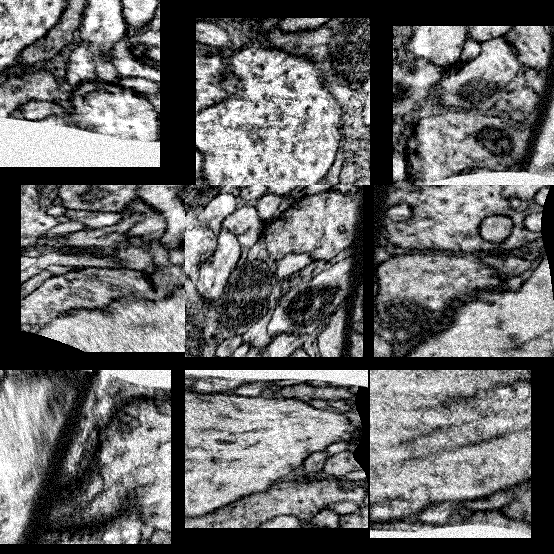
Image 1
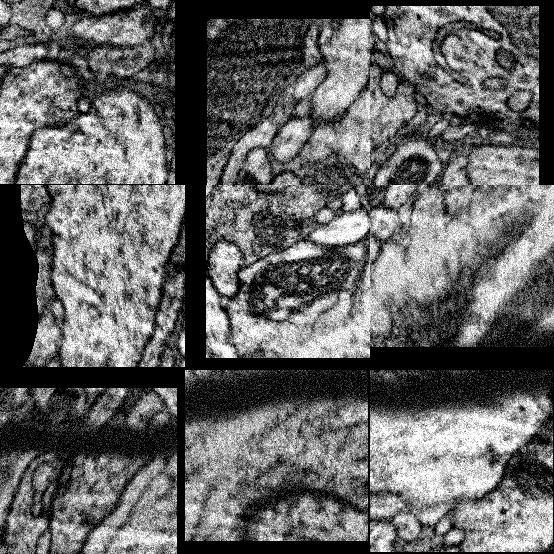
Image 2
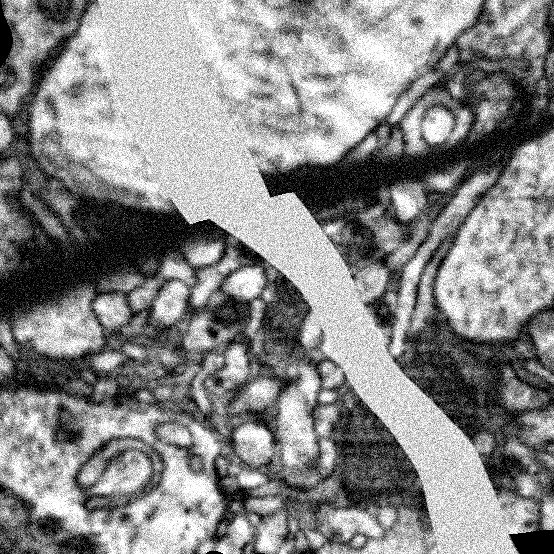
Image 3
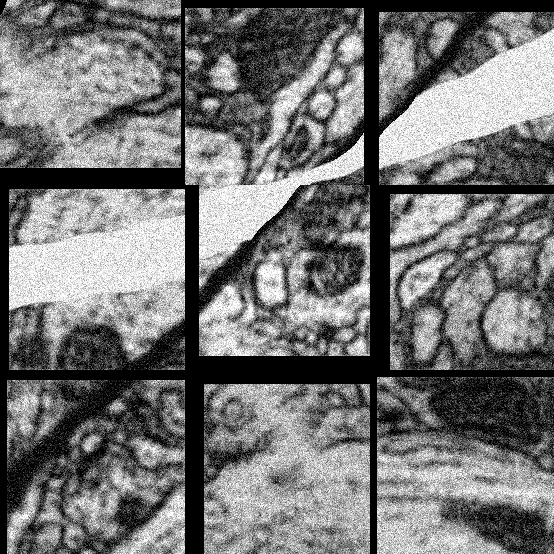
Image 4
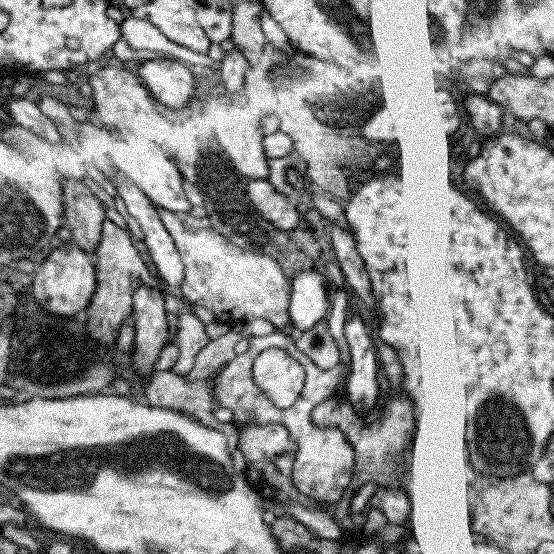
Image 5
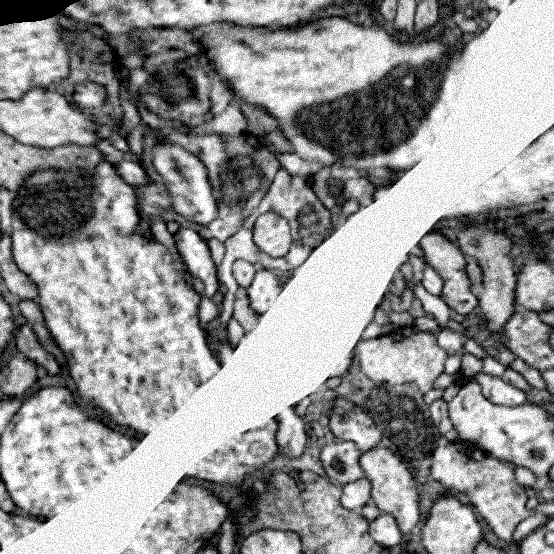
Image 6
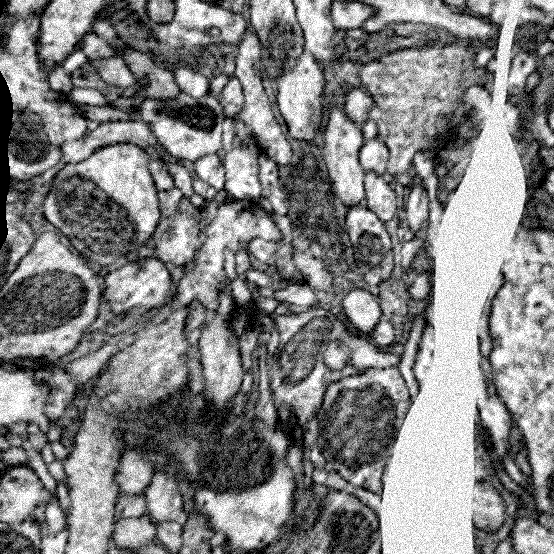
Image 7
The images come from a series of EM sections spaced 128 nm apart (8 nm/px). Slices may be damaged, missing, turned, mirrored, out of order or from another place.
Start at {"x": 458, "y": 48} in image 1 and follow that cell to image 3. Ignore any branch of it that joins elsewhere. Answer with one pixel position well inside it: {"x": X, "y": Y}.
{"x": 250, "y": 281}

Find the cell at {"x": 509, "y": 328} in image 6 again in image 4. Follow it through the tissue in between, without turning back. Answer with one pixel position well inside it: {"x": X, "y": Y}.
{"x": 511, "y": 260}

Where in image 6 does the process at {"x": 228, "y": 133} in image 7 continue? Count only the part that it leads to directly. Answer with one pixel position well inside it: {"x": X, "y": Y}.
{"x": 524, "y": 477}

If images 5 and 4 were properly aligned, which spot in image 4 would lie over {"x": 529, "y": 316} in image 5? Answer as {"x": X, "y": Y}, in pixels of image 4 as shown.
{"x": 52, "y": 206}

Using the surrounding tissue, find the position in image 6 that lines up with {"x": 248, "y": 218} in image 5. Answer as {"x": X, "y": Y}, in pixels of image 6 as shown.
{"x": 386, "y": 419}

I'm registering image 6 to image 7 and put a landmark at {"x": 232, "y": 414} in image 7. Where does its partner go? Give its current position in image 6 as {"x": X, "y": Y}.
{"x": 369, "y": 154}

